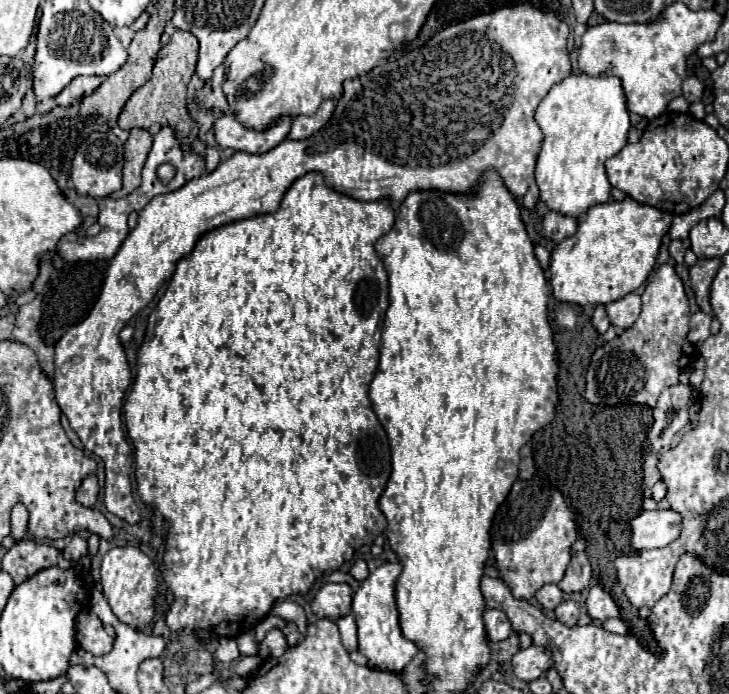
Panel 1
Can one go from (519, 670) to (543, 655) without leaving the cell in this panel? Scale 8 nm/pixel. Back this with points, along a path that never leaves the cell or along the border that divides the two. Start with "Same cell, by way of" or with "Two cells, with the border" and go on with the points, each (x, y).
Same cell, by way of (528, 658)

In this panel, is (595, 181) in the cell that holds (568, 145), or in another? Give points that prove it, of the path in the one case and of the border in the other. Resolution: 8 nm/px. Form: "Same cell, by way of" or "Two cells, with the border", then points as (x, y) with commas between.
Same cell, by way of (578, 168), (598, 179)

